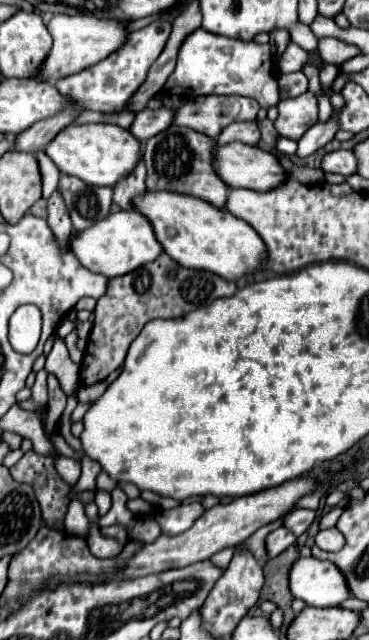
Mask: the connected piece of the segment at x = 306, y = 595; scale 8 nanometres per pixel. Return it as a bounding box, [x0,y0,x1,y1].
[288,558,350,608]

